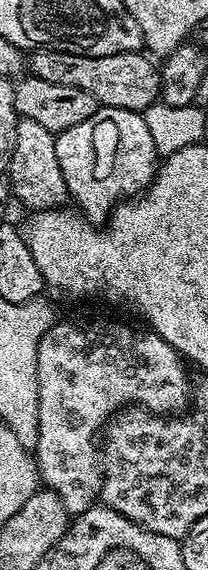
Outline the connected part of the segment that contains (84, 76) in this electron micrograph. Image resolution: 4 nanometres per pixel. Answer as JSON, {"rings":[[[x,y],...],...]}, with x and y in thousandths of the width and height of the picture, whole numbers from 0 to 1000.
{"rings":[[[183,82],[154,95],[130,104],[154,137],[399,156],[399,163],[438,163],[438,170],[457,170],[490,188],[567,188],[688,198],[731,181],[760,179],[774,163],[774,128],[760,112],[736,112],[740,105],[678,89],[534,93],[514,100],[418,100]]]}

